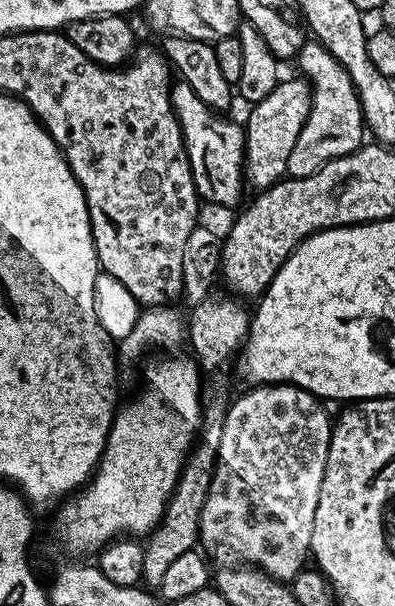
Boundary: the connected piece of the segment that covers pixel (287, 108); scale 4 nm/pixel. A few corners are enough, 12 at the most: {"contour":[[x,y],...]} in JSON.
{"contour":[[281,78],[251,108],[244,173],[256,189],[288,175],[312,108],[307,78]]}

